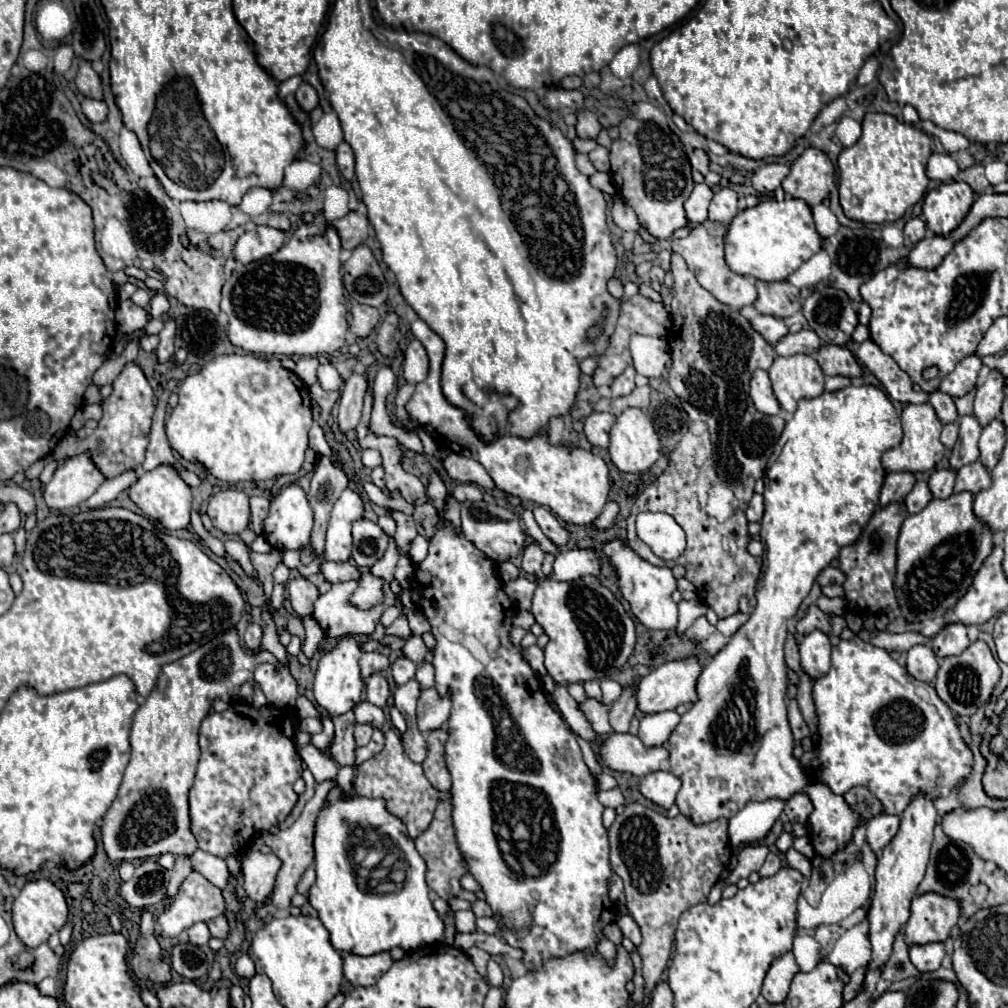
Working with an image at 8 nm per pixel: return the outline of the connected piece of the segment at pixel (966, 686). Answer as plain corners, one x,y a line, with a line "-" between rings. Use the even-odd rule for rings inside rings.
974,641
968,649
964,649
960,655
944,657
940,661
940,669
936,675
936,693
938,697
956,713
956,715
972,715
976,709
990,697
992,689
996,687
1000,679
1000,667
988,647
986,641

